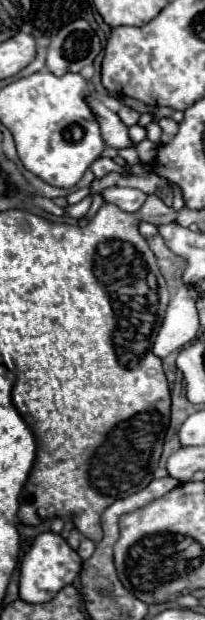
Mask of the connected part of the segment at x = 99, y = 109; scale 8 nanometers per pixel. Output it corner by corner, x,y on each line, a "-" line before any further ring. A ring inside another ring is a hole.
91,97
89,99
89,105
101,125
101,133
103,133
103,139
109,147
113,149
125,149
125,147
133,147
131,139
129,139
129,133
127,133
127,125
117,117
117,113
111,113
99,99

